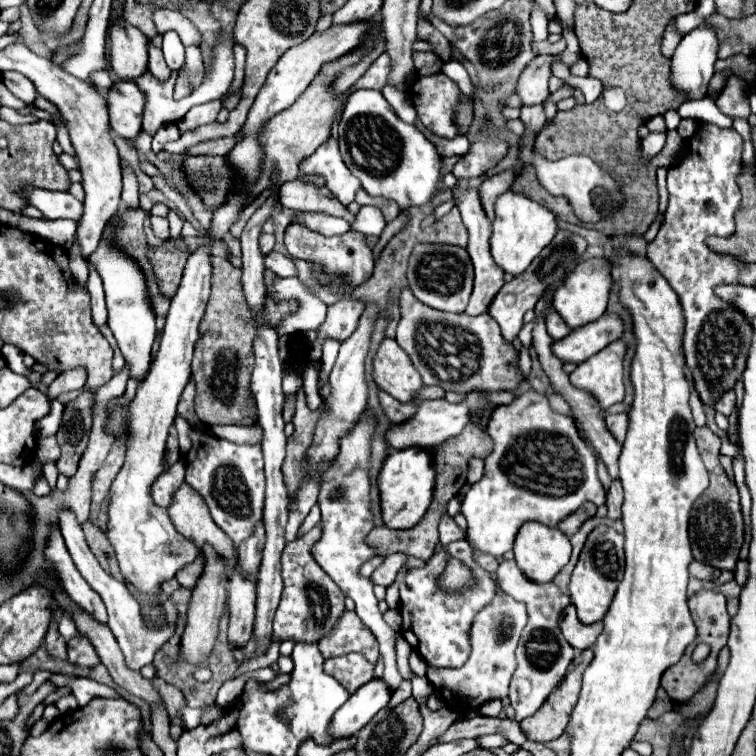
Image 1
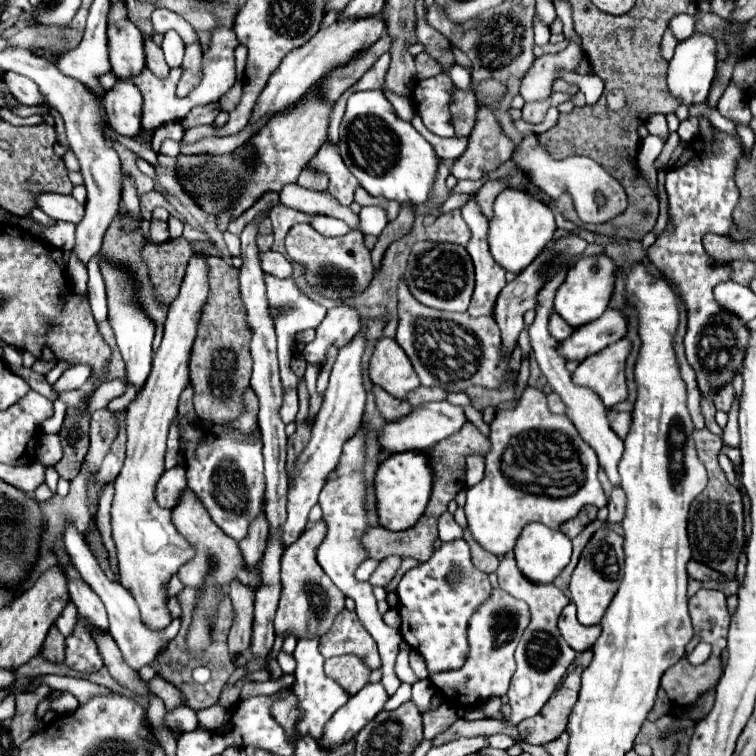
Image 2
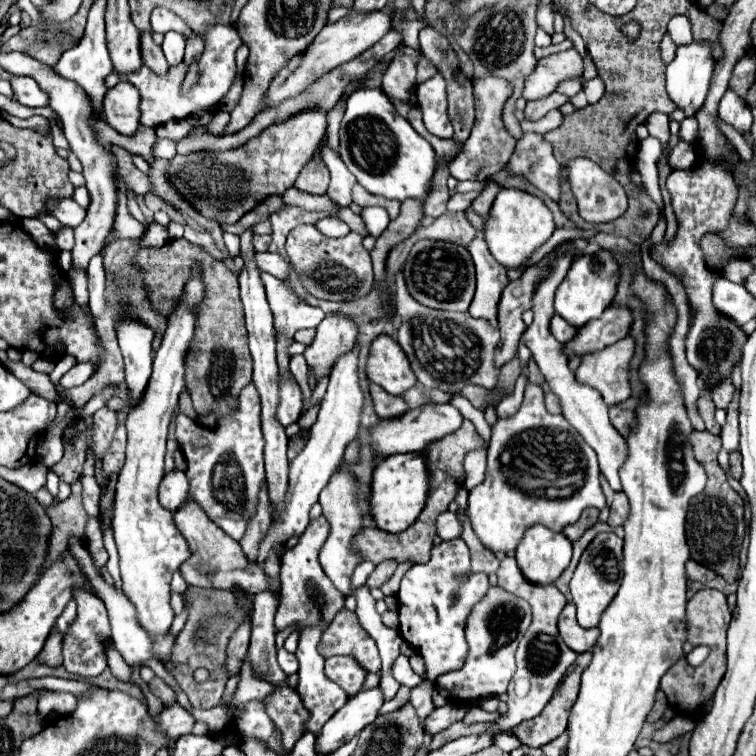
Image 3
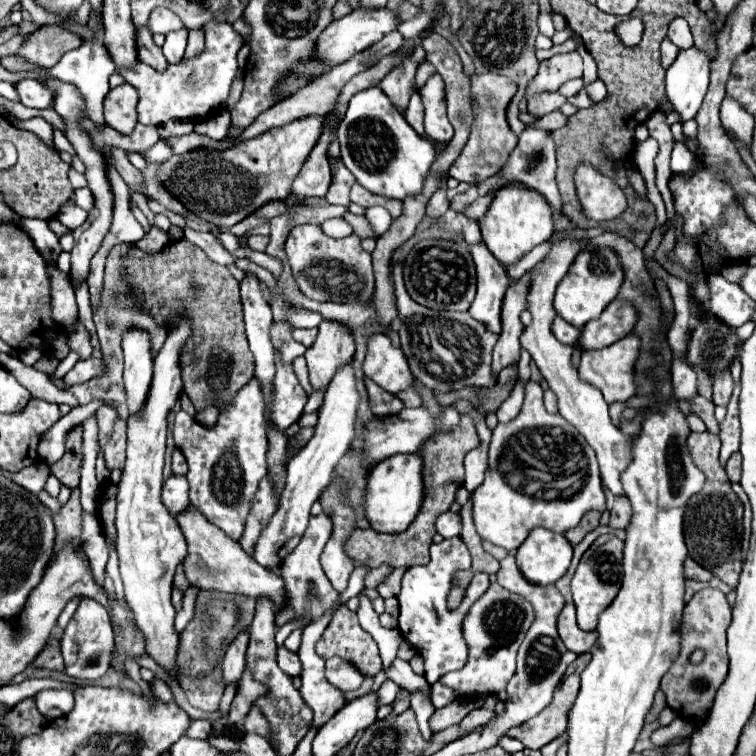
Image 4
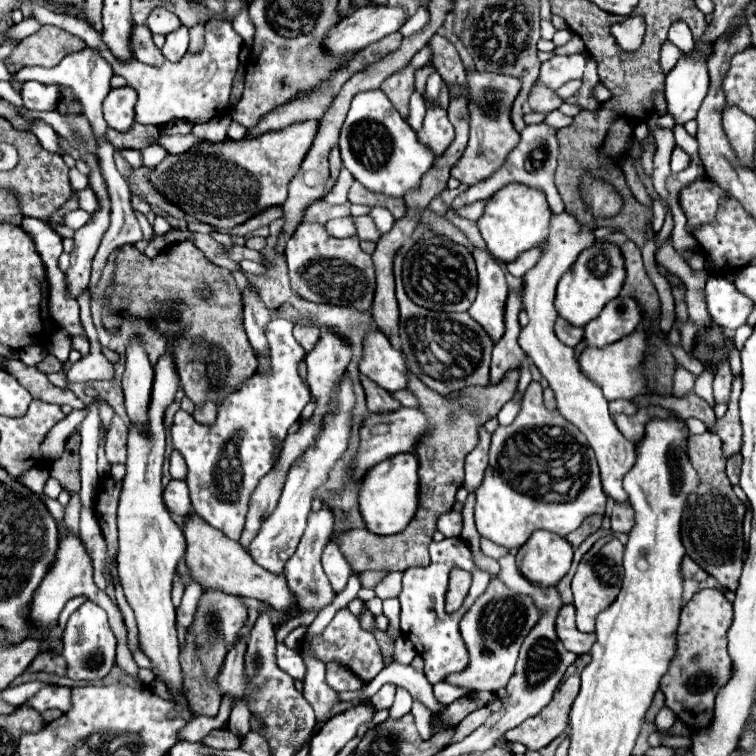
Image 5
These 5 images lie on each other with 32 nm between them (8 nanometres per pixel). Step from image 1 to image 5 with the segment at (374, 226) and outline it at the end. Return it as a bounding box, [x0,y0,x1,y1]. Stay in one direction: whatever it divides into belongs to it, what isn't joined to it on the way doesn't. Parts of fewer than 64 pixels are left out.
[370,206,394,234]

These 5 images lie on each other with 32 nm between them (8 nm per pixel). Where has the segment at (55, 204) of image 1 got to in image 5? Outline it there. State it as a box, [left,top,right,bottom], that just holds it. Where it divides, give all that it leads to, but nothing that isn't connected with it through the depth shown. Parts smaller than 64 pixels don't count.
[64,208,90,230]

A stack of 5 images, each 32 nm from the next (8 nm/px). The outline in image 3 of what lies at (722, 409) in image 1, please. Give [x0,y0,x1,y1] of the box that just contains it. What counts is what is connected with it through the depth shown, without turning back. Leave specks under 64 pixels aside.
[712,380,734,408]

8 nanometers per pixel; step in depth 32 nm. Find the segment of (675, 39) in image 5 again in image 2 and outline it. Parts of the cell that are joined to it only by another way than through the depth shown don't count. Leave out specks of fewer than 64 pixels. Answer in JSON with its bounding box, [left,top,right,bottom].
[670,14,696,42]

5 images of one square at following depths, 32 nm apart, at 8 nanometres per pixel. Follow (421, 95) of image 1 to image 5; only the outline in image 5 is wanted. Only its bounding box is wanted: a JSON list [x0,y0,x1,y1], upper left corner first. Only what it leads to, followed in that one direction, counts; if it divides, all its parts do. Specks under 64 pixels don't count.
[418,72,454,156]

